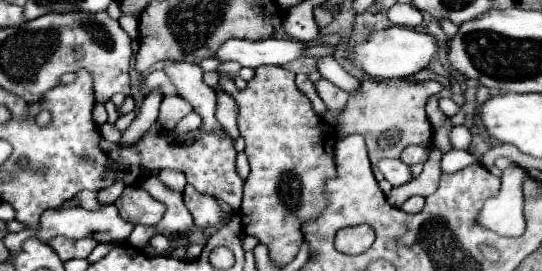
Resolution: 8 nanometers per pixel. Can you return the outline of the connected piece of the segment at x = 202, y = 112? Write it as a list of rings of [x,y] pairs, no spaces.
[[[173,62],[165,66],[165,74],[173,80],[177,90],[181,90],[181,98],[189,100],[193,104],[193,110],[201,116],[201,126],[193,132],[185,134],[183,146],[189,146],[197,142],[205,134],[215,134],[219,138],[227,138],[227,130],[217,122],[215,110],[217,110],[217,94],[213,88],[203,84],[203,72],[197,64],[189,62]]]

